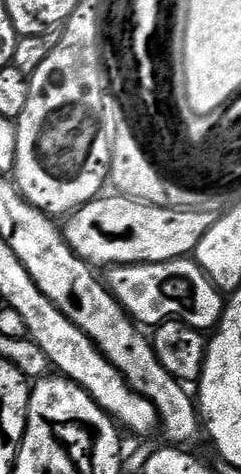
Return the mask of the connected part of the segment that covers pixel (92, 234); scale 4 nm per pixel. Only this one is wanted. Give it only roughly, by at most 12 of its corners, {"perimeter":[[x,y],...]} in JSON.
{"perimeter":[[130,197],[68,214],[65,242],[94,267],[196,254],[215,220]]}

